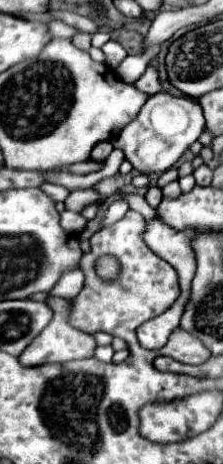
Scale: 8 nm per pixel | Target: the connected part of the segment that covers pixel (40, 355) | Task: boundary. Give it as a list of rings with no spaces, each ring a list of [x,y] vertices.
[[[51,296],[49,300],[49,306],[53,310],[53,322],[31,342],[31,346],[25,348],[25,352],[19,356],[19,362],[23,366],[41,366],[41,364],[47,364],[47,362],[69,362],[69,360],[79,360],[79,358],[91,358],[95,348],[97,348],[97,342],[91,334],[87,332],[81,332],[77,328],[73,328],[69,324],[69,314],[71,314],[71,302],[65,300],[65,298],[57,298],[57,296]]]

